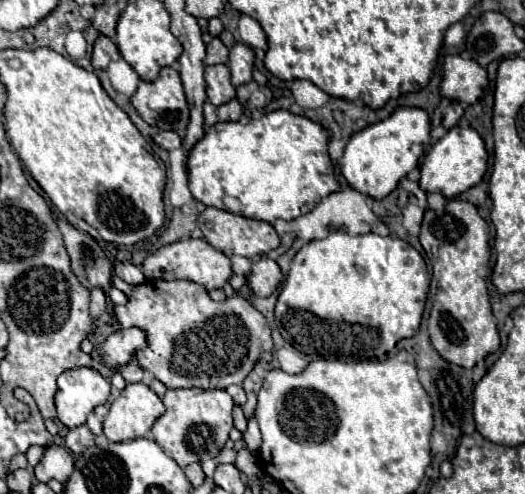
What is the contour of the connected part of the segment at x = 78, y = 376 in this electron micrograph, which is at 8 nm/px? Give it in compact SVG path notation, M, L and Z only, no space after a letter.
M71 368L65 370L57 378L57 418L67 428L77 428L85 424L87 416L93 412L95 406L105 404L109 398L111 384L105 376L101 376L95 368Z

